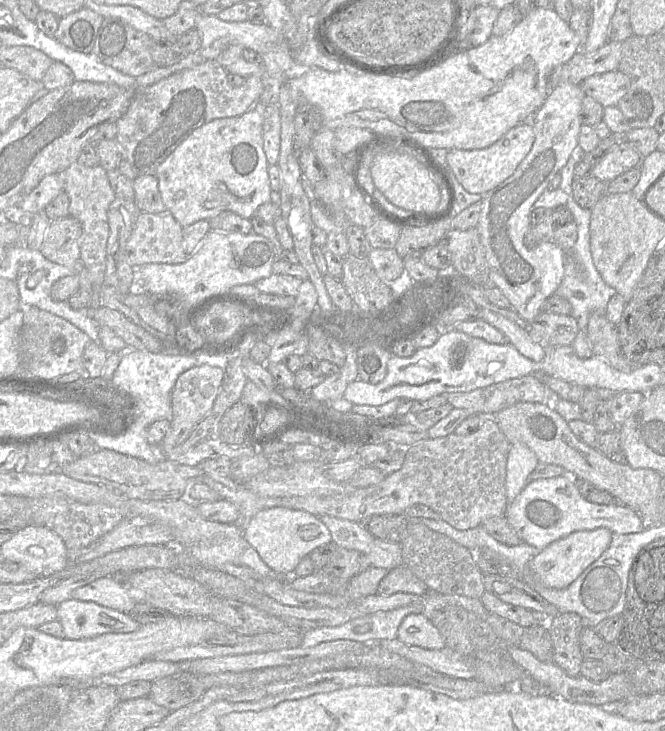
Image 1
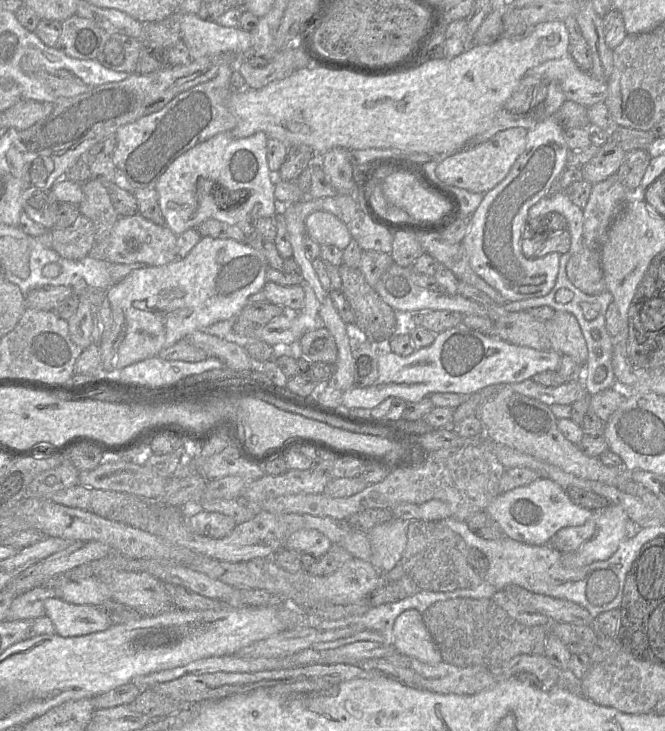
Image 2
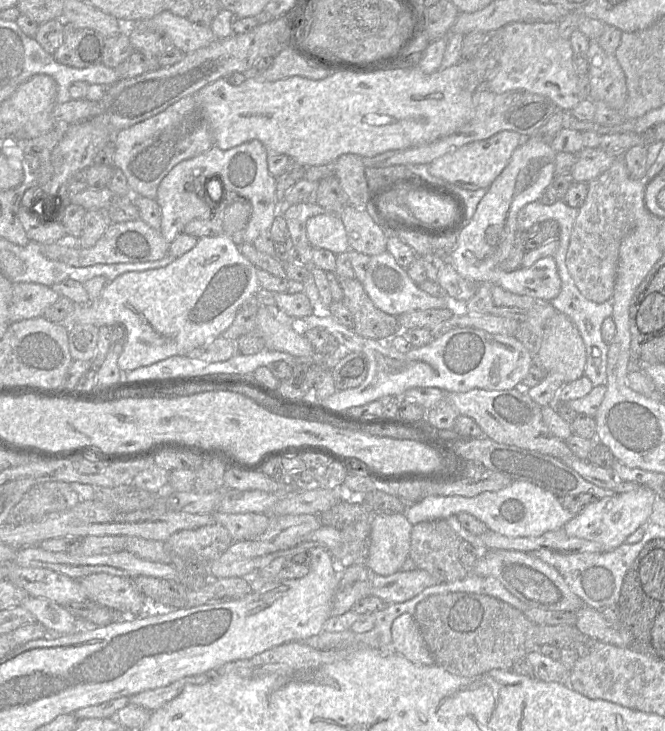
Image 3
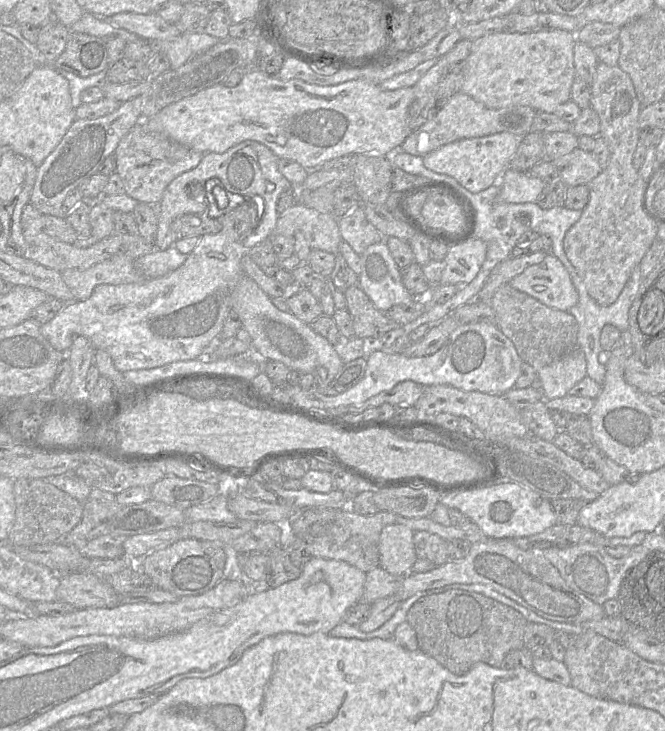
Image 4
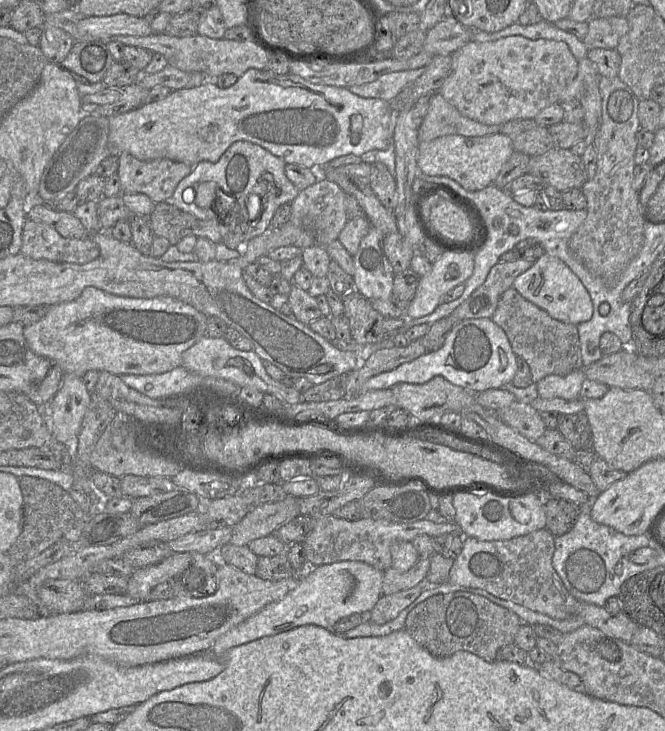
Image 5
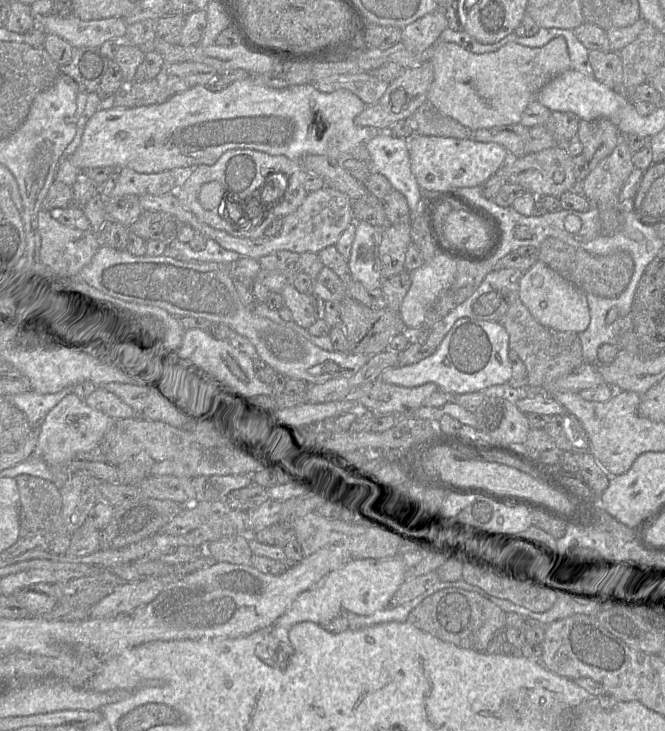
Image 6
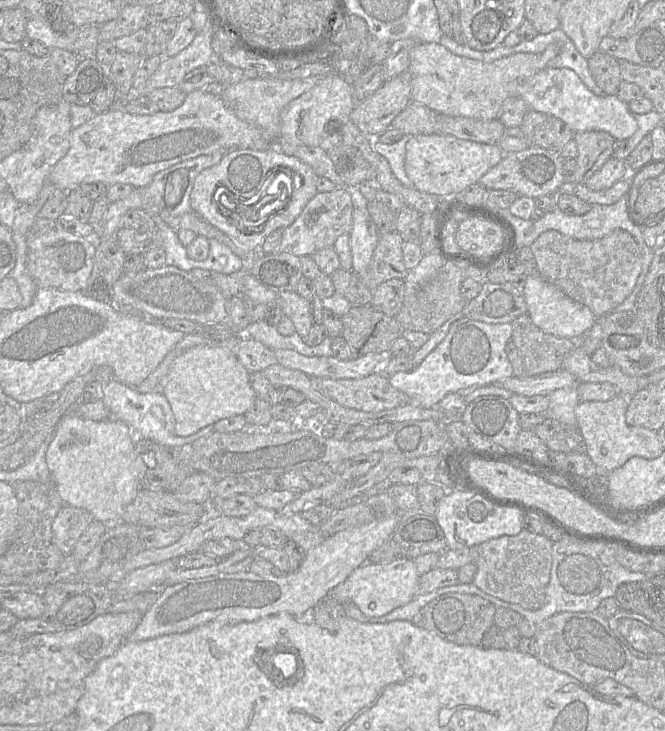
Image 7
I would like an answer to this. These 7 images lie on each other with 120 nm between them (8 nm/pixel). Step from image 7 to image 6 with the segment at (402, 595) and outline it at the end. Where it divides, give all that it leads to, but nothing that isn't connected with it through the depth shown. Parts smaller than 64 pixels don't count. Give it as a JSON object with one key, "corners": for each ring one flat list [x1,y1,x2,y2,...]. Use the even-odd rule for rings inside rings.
{"corners":[[352,559,342,567,326,574,312,588,302,592,277,620,265,627,273,627,273,637,269,638,269,647,263,651,258,645,256,654,264,662,276,662,277,644,285,647,285,659,292,654,288,645,288,631,295,624,310,621,324,625,341,612,357,615,372,615,385,609,397,589,406,580,407,568,401,559]]}

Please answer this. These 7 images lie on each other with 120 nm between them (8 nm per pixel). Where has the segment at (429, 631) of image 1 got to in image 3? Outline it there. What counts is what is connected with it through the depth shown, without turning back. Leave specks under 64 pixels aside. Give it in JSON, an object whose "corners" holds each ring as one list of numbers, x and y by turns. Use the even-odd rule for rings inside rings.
{"corners":[[404,613,397,617,392,623,391,632,393,652,416,665,435,664,413,615]]}

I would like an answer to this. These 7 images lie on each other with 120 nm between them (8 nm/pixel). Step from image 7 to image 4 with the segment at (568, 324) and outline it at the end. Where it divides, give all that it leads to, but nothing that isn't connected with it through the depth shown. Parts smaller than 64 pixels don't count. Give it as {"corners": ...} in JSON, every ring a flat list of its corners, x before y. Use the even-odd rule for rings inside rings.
{"corners":[[547,253,540,263,528,266,509,285,548,307,562,311,568,311,578,301,569,272,552,253]]}

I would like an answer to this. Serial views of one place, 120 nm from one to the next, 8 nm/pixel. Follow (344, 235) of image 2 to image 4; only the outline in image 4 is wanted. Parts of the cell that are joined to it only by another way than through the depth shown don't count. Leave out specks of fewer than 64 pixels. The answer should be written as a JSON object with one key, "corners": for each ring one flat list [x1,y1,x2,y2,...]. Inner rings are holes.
{"corners":[[296,202,280,214,274,234,293,237,296,231,301,231,304,234,311,249,319,249,333,254,339,253,339,245,343,240,338,219,333,214,322,213]]}

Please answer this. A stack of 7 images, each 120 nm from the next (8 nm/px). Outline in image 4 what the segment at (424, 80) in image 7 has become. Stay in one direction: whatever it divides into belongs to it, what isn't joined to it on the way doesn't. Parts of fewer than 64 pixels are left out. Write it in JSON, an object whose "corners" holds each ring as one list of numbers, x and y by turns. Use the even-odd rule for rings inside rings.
{"corners":[[561,29,482,36,472,41,470,54,461,69,461,92,491,109,529,106,537,112,553,113,571,97,575,42,574,33]]}

